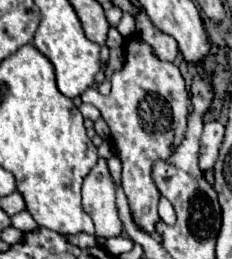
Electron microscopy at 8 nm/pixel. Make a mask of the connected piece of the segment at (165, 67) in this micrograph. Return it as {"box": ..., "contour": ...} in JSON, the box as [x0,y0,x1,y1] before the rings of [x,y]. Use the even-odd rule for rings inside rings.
{"box":[82,36,190,234],"contour":[[[134,36],[128,38],[124,42],[124,56],[126,56],[126,60],[124,60],[122,70],[112,74],[110,94],[102,96],[100,92],[90,90],[96,96],[82,96],[82,102],[88,102],[88,104],[96,106],[100,110],[102,118],[106,120],[106,124],[110,128],[110,134],[112,134],[114,148],[116,148],[114,152],[122,162],[122,188],[126,192],[126,198],[128,198],[128,204],[130,204],[130,210],[132,210],[132,218],[134,218],[134,222],[140,230],[152,234],[154,224],[160,220],[160,216],[158,216],[160,192],[156,190],[156,186],[152,182],[152,176],[150,176],[152,162],[156,158],[168,158],[172,154],[172,148],[184,140],[186,118],[188,118],[188,112],[190,112],[190,98],[188,98],[184,78],[182,78],[178,66],[172,64],[172,62],[160,60],[152,52],[152,48],[148,44],[144,44],[144,40],[134,38]]]}

